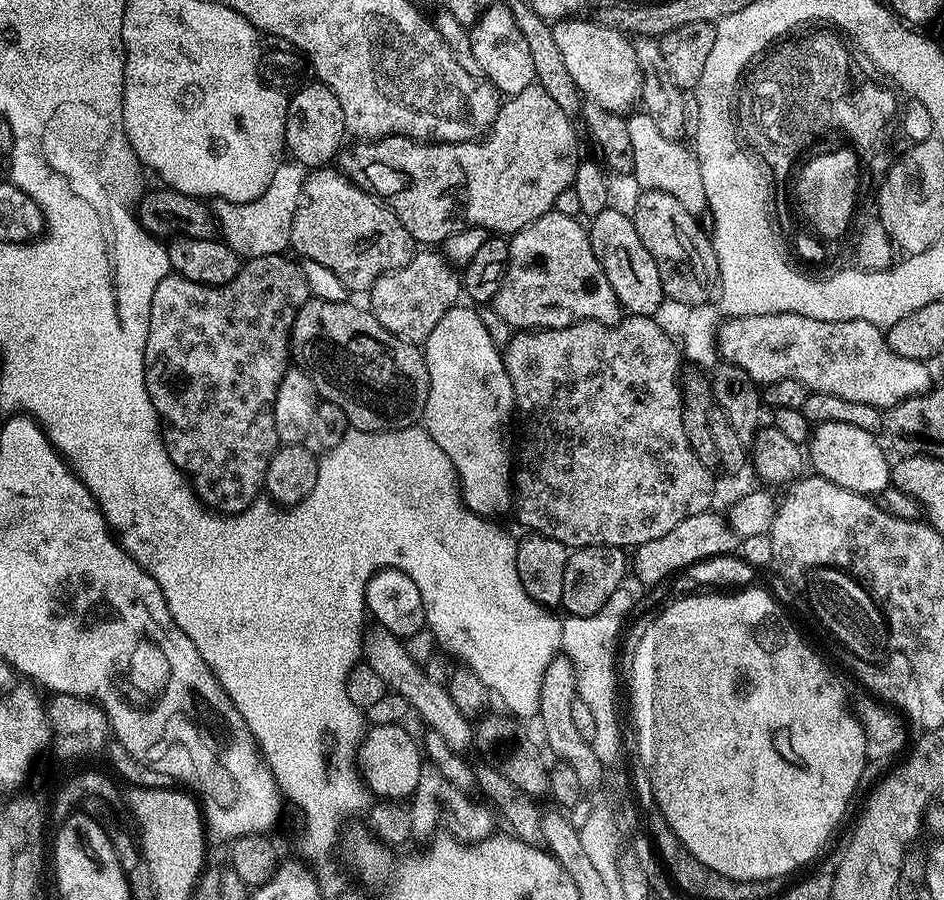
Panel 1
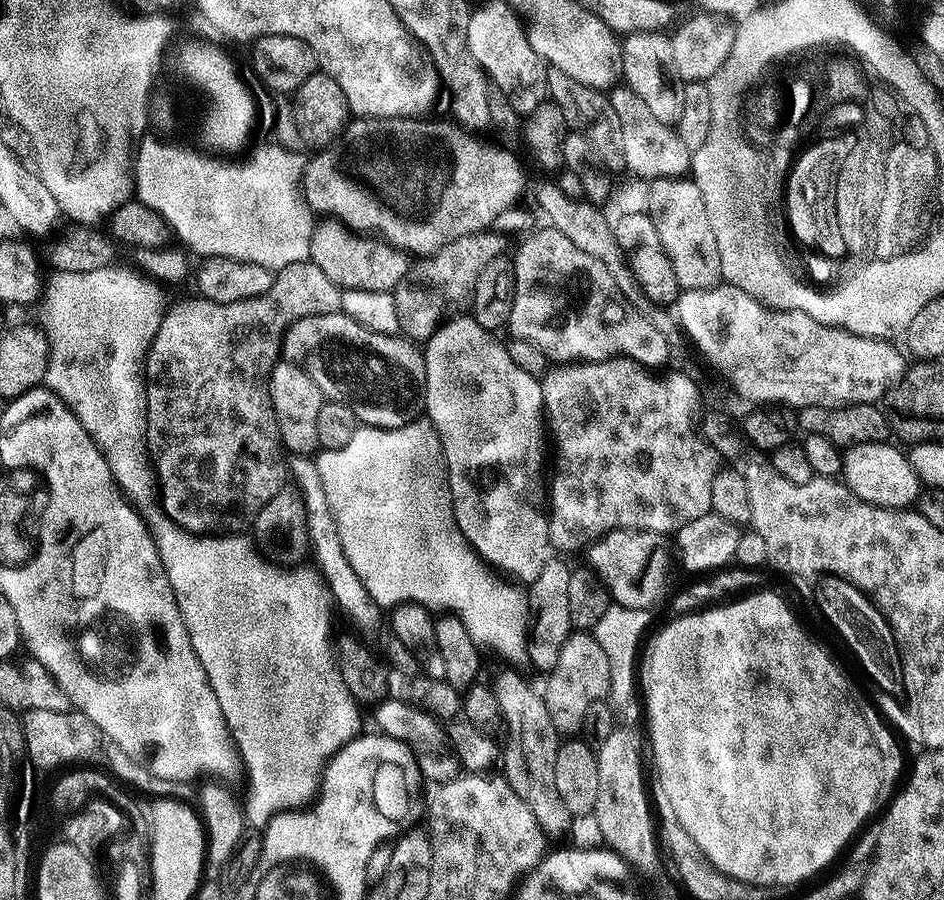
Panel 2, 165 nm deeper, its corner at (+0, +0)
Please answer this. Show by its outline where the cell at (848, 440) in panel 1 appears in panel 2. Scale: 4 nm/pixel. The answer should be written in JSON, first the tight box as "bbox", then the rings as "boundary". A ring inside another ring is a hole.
{"bbox":[840,442,922,510],"boundary":[[[881,442],[853,444],[851,448],[843,449],[840,470],[844,487],[862,502],[879,508],[904,510],[915,505],[922,492],[920,479],[910,466],[907,455],[903,451],[899,452],[895,446],[892,442]]]}

